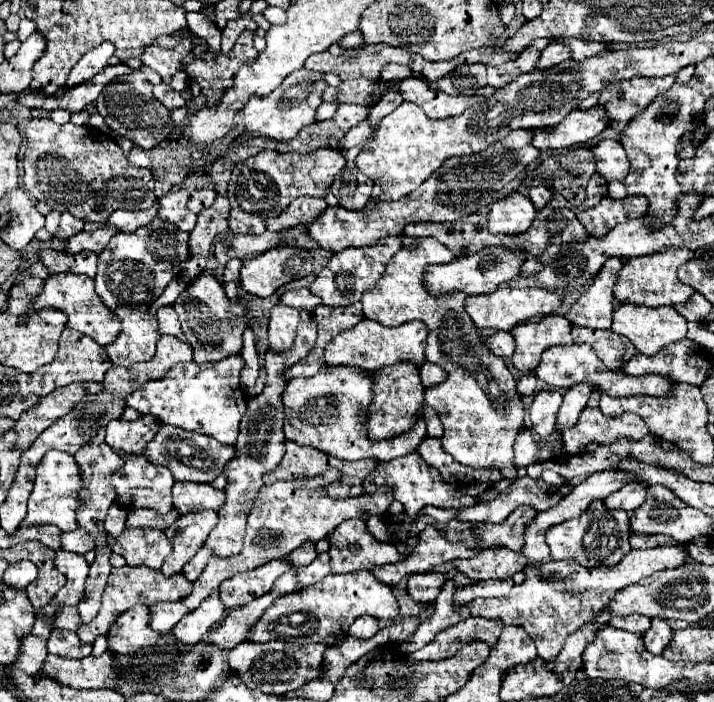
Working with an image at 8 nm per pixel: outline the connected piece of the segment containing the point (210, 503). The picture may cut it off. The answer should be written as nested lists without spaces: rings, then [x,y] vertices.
[[[175,482],[173,486],[173,506],[179,514],[213,508],[219,510],[223,504],[223,490],[215,490],[207,484],[195,482]]]

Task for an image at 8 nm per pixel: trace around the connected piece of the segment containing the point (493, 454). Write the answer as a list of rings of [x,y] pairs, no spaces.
[[[427,236],[427,238],[419,238],[415,246],[403,246],[387,264],[383,276],[379,278],[379,282],[367,290],[367,294],[363,294],[361,302],[363,302],[363,314],[369,320],[375,320],[383,326],[401,326],[405,322],[411,320],[421,320],[425,322],[425,326],[429,328],[427,334],[427,348],[425,348],[425,360],[431,364],[441,366],[447,372],[447,378],[441,384],[429,386],[425,388],[425,406],[433,408],[435,414],[439,418],[435,418],[433,410],[425,408],[425,420],[427,420],[427,434],[429,436],[443,436],[443,450],[447,454],[451,454],[457,462],[465,464],[465,466],[499,466],[503,470],[505,478],[515,478],[517,470],[515,466],[511,466],[513,462],[513,440],[515,440],[515,430],[519,426],[525,424],[525,414],[523,414],[523,400],[519,398],[517,390],[515,390],[515,378],[511,376],[511,372],[507,370],[503,358],[495,356],[483,342],[483,336],[477,332],[477,328],[473,326],[471,318],[467,318],[467,312],[463,310],[463,300],[467,298],[463,292],[451,292],[451,294],[441,294],[441,296],[433,296],[423,278],[425,278],[425,268],[429,264],[447,264],[451,260],[455,260],[457,256],[447,250],[447,246],[443,246],[441,242],[437,242],[435,238]]]

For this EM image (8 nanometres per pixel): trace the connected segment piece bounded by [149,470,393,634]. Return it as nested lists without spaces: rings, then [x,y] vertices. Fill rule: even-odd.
[[[327,470],[327,474],[313,478],[313,480],[307,480],[307,482],[303,482],[303,480],[299,480],[299,482],[275,482],[271,486],[263,486],[259,490],[259,494],[253,502],[251,514],[247,518],[247,522],[251,522],[251,526],[247,528],[245,548],[239,554],[229,556],[229,558],[211,556],[207,568],[193,582],[193,588],[185,598],[181,598],[177,602],[151,604],[149,606],[149,626],[155,632],[161,632],[161,634],[169,632],[185,614],[195,610],[199,606],[199,602],[203,602],[203,598],[207,598],[213,590],[217,590],[223,580],[229,580],[237,574],[247,574],[247,572],[263,566],[265,562],[271,562],[271,560],[277,560],[277,558],[287,558],[303,542],[307,542],[307,540],[317,542],[317,540],[325,538],[343,520],[349,520],[349,518],[367,520],[369,516],[383,516],[393,502],[393,494],[387,486],[381,486],[379,490],[375,490],[371,494],[365,492],[359,498],[347,498],[347,500],[331,500],[329,496],[317,492],[321,486],[331,484],[335,478],[339,478],[339,472]]]

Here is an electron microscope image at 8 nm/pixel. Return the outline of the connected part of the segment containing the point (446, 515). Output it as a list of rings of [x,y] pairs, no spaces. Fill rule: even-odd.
[[[425,506],[425,508],[421,510],[421,514],[423,514],[423,516],[433,518],[439,526],[447,526],[447,522],[449,522],[449,520],[459,518],[459,510],[435,508],[435,506]]]

